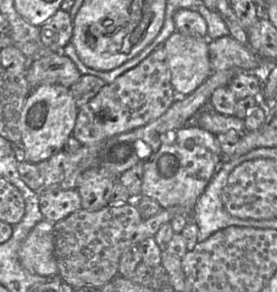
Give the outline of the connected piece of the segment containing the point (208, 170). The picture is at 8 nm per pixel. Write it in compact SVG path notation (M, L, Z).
M186 125L178 129L173 137L166 139L159 150L144 163L144 176L141 188L141 196L155 199L162 208L172 206L191 207L195 204L204 192L206 186L211 181L218 168L224 161L224 156L216 135L206 131L197 125Z

